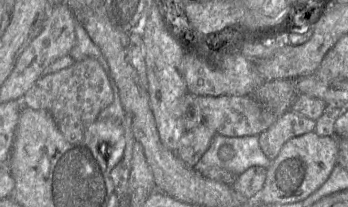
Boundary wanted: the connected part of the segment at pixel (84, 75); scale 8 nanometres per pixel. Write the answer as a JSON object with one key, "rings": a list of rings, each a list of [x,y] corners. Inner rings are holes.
{"rings":[[[85,58],[58,72],[41,76],[25,93],[21,104],[35,110],[45,110],[53,117],[64,138],[72,143],[82,140],[86,129],[114,99],[110,78],[103,66],[93,58]]]}

